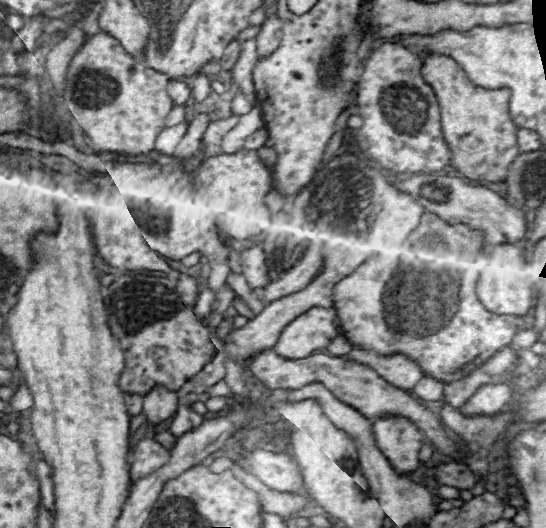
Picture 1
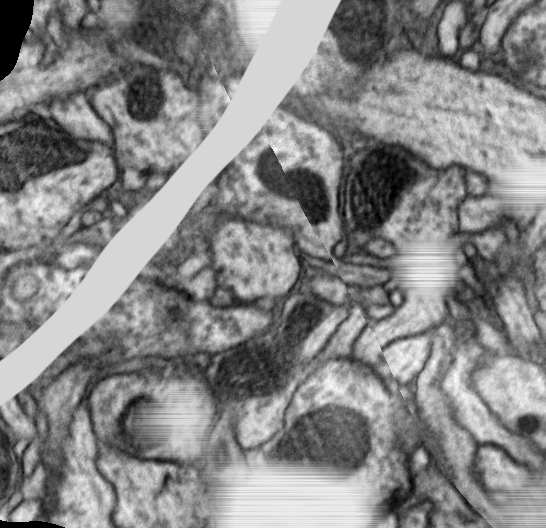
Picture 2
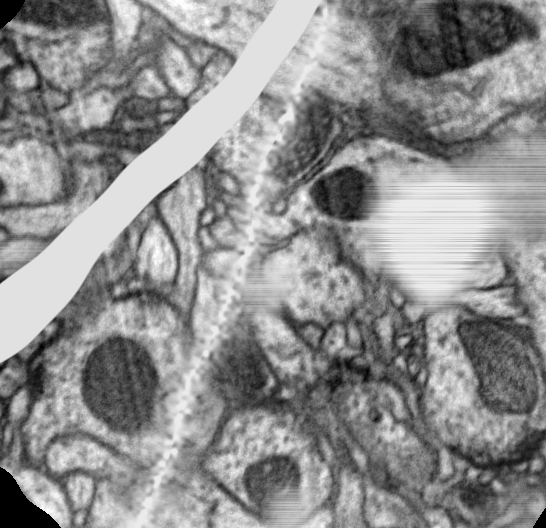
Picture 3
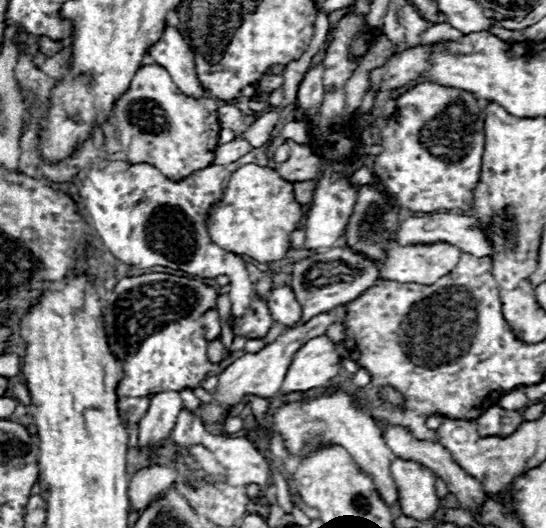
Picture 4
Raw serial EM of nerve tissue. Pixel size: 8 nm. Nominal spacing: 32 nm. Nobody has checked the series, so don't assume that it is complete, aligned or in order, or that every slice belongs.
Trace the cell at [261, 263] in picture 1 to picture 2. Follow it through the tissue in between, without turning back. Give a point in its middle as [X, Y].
[328, 288]

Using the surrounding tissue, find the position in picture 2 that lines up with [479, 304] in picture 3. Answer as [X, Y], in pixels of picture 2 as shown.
[88, 130]

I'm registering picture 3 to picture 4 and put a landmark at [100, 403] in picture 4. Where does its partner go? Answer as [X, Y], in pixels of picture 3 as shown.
[223, 30]

